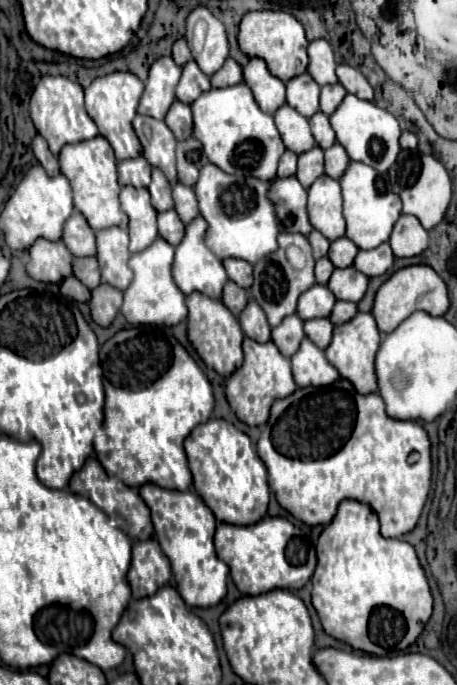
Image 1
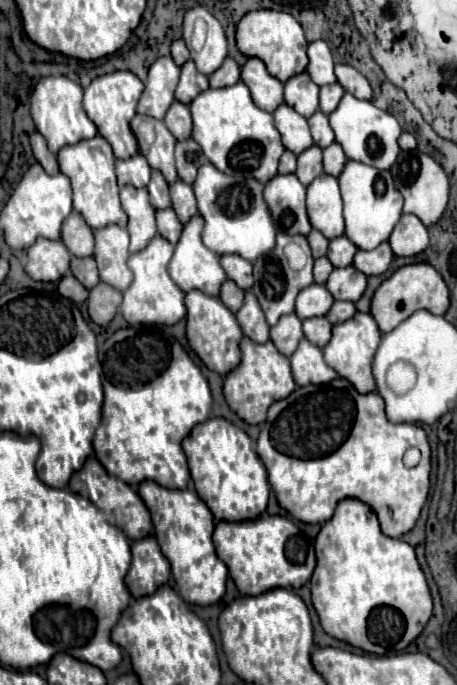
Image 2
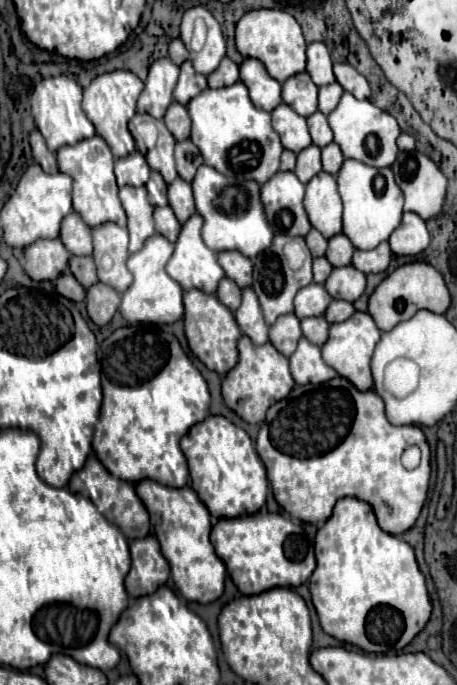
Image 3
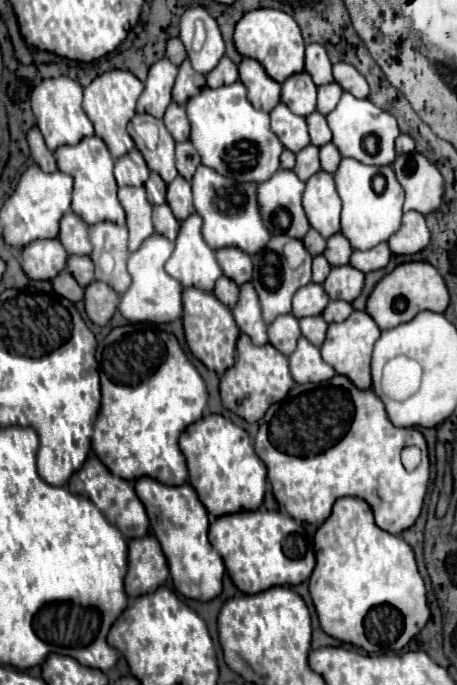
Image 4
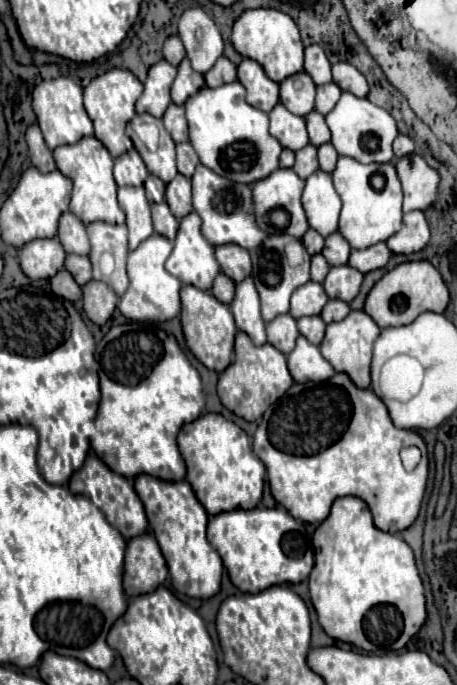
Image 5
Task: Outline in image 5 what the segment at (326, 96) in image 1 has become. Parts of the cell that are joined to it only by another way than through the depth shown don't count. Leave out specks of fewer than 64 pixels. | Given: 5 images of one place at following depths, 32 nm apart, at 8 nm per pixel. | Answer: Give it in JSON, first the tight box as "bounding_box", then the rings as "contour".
{"bounding_box":[316,82,342,116],"contour":[[[334,82],[318,86],[318,90],[316,90],[316,110],[326,116],[336,106],[336,102],[340,100],[340,94],[342,94],[342,90]]]}

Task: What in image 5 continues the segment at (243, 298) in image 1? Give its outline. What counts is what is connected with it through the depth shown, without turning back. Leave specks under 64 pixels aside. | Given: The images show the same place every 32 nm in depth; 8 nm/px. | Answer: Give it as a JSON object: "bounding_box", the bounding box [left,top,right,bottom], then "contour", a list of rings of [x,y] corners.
{"bounding_box":[212,274,236,304],"contour":[[[220,274],[220,276],[214,280],[212,294],[214,294],[220,302],[224,302],[224,304],[232,304],[232,300],[234,300],[234,296],[236,296],[236,284],[234,284],[228,276]]]}

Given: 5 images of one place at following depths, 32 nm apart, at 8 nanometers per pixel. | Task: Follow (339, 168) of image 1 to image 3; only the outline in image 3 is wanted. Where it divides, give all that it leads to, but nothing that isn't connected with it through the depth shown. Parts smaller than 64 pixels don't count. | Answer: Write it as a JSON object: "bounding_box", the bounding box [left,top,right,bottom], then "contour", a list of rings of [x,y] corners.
{"bounding_box":[322,144,344,176],"contour":[[[328,144],[322,148],[322,170],[336,176],[338,170],[342,168],[342,162],[344,162],[344,154],[340,152],[340,146],[338,144]]]}

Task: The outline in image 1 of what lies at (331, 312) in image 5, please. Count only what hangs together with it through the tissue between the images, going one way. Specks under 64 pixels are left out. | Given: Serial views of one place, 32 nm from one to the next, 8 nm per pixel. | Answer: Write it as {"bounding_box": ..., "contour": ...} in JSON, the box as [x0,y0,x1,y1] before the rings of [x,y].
{"bounding_box":[330,302,358,326],"contour":[[[338,302],[338,304],[334,306],[332,314],[330,314],[330,320],[332,320],[336,326],[340,326],[340,324],[352,320],[356,314],[358,314],[356,304],[352,304],[352,302]]]}

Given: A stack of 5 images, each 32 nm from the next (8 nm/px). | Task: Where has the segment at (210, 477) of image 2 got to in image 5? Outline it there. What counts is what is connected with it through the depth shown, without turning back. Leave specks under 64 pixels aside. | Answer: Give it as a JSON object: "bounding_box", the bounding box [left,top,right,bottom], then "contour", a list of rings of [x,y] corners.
{"bounding_box":[178,414,266,516],"contour":[[[204,414],[180,430],[178,446],[188,466],[186,480],[190,482],[192,490],[196,492],[196,498],[210,516],[216,516],[220,512],[232,512],[232,508],[256,508],[256,504],[262,500],[266,468],[262,460],[252,452],[246,432],[232,420],[226,420],[222,414]]]}

